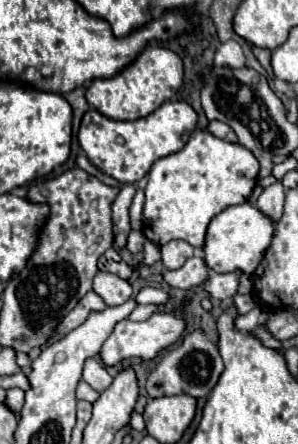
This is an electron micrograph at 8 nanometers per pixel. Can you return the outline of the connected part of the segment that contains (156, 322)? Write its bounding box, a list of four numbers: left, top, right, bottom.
[100,313,184,365]

